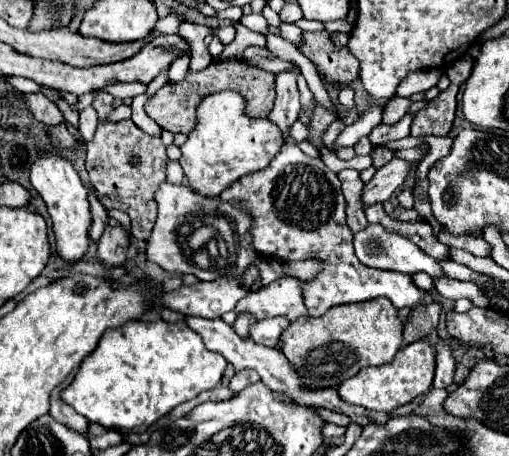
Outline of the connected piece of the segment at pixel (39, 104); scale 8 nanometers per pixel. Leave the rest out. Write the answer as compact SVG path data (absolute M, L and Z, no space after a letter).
M41 92L23 94L29 110L35 116L35 119L48 126L56 126L65 123L64 116L59 108Z

